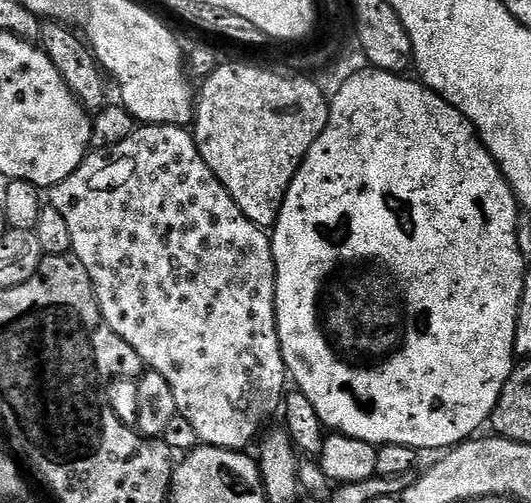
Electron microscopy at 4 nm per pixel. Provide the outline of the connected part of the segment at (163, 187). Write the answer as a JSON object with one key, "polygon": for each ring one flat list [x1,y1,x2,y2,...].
{"polygon":[[142,125,134,130,128,141,120,141,107,151,94,151,87,154,86,159,64,181,60,181,48,191,49,206,56,208,64,216,72,236,73,254,84,261,84,269,88,269,88,277,92,277,94,296,98,299,102,321,112,329,112,333,120,333,136,353,140,353,143,364,155,371,172,388,178,406,177,414,188,417,188,422,196,429,199,444,208,447,219,447,229,451,242,451,258,435,258,430,273,417,279,414,288,391,288,372,282,356,282,346,278,336,276,321,276,261,274,260,274,244,271,236,263,228,257,227,232,201,228,189,208,169,204,157,200,157,200,149,196,145,193,134,187,128,172,125]]}

